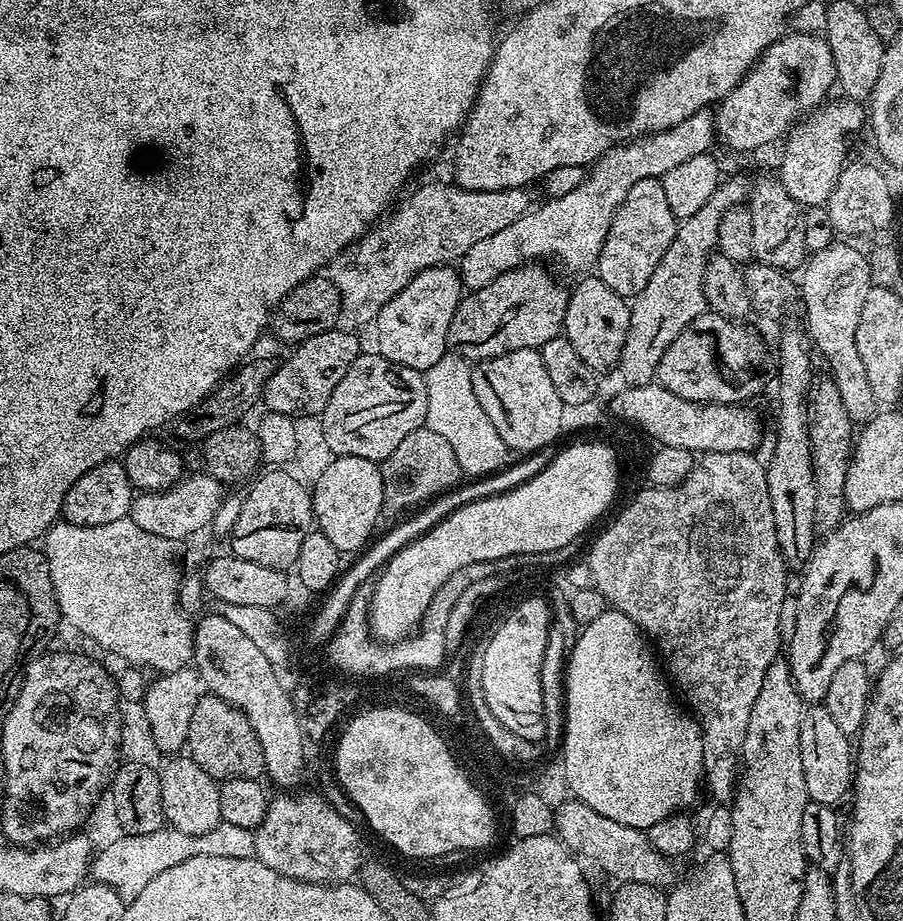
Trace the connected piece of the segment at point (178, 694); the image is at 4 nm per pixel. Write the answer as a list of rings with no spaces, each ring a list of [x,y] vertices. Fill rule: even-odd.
[[[191,667],[180,668],[178,671],[163,673],[147,687],[142,707],[146,720],[156,742],[128,742],[121,741],[120,750],[124,754],[144,754],[140,752],[168,751],[180,754],[189,748],[189,726],[194,709],[204,695],[204,687],[200,676]],[[181,751],[181,752],[180,752]]]

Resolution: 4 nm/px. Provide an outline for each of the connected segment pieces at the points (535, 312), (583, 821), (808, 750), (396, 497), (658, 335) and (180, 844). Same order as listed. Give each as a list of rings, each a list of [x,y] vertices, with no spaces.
[[[529,262],[503,272],[486,286],[469,291],[454,310],[454,322],[450,322],[448,331],[449,349],[469,362],[479,362],[514,350],[539,350],[543,344],[561,335],[569,289],[563,288],[540,266]]]
[[[575,798],[569,801],[555,813],[554,832],[573,856],[584,862],[589,860],[594,867],[601,868],[620,884],[649,884],[663,889],[664,884],[673,883],[669,857],[658,854],[658,850],[650,846],[647,831],[622,826],[622,822],[614,822],[598,814],[598,810],[590,810],[590,806]]]
[[[822,704],[805,709],[799,734],[802,750],[802,770],[806,774],[808,799],[814,804],[839,805],[844,795],[849,795],[854,784],[854,744],[842,730],[838,730],[834,718]]]
[[[426,426],[414,430],[414,434],[406,434],[406,438],[402,438],[402,443],[394,450],[394,454],[387,456],[380,464],[380,473],[382,474],[384,512],[388,514],[390,512],[411,513],[421,504],[427,504],[436,496],[441,496],[443,492],[451,492],[462,480],[458,458],[454,458],[454,449],[450,447],[450,442],[446,442],[446,438],[442,438],[442,434],[434,434],[434,430],[430,430]]]
[[[725,179],[710,194],[710,202],[694,214],[694,218],[679,221],[674,242],[662,254],[662,262],[654,270],[650,282],[631,301],[630,330],[626,330],[626,346],[622,346],[622,354],[618,365],[618,373],[625,385],[637,388],[643,384],[651,384],[656,378],[656,367],[662,362],[662,354],[708,308],[704,293],[704,275],[708,260],[717,251],[720,242],[720,224],[730,208],[743,205],[746,200],[746,188],[740,180]]]
[[[221,822],[217,828],[210,830],[201,836],[191,836],[190,834],[182,834],[182,830],[165,826],[154,830],[154,834],[138,834],[137,836],[122,835],[122,840],[115,847],[110,848],[104,846],[99,849],[95,855],[94,861],[91,863],[90,876],[95,883],[105,884],[107,888],[113,888],[120,895],[121,900],[125,902],[134,902],[138,898],[138,894],[142,894],[146,890],[146,886],[150,886],[150,882],[154,882],[154,878],[158,878],[158,874],[162,874],[166,870],[170,870],[170,866],[178,866],[182,862],[186,862],[195,856],[221,856],[222,858],[253,858],[256,855],[256,834],[251,828],[243,828],[242,826],[230,826]]]

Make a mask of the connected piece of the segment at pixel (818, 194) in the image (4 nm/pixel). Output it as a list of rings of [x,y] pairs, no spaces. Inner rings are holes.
[[[829,99],[804,116],[789,129],[782,144],[782,155],[779,157],[778,179],[780,184],[805,209],[811,210],[827,205],[834,186],[838,186],[848,157],[848,136],[852,136],[866,124],[866,108],[863,103],[847,99]],[[864,107],[864,108],[863,108]]]

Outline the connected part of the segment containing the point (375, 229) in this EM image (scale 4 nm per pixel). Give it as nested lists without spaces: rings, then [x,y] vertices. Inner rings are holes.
[[[449,182],[424,184],[410,192],[387,213],[386,218],[369,228],[360,239],[349,244],[328,264],[326,275],[334,282],[340,295],[341,313],[356,324],[371,325],[382,306],[386,306],[386,302],[390,302],[390,298],[394,298],[394,294],[398,294],[398,290],[405,288],[418,274],[427,268],[439,268],[459,261],[466,250],[474,246],[474,242],[482,242],[482,238],[498,234],[498,230],[506,230],[510,222],[518,222],[518,218],[525,216],[534,204],[527,187],[475,192]]]

